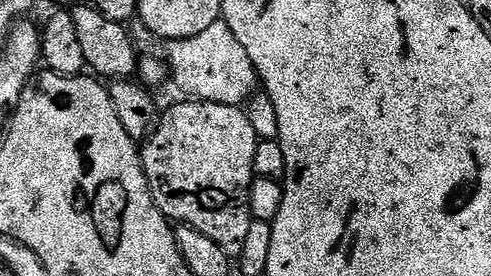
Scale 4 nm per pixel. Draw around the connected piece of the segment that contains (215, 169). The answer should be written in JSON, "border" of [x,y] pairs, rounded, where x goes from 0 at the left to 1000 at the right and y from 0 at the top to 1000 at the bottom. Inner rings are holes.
{"border":[[[369,366],[377,370],[356,373],[338,413],[334,402],[318,431],[308,482],[285,533],[287,605],[303,656],[308,710],[324,768],[332,768],[346,808],[375,812],[413,841],[413,855],[430,855],[430,870],[438,870],[438,884],[446,884],[446,899],[454,899],[468,938],[489,938],[503,841],[511,841],[511,812],[519,801],[507,768],[507,685],[519,641],[515,583],[527,489],[491,384]]]}

